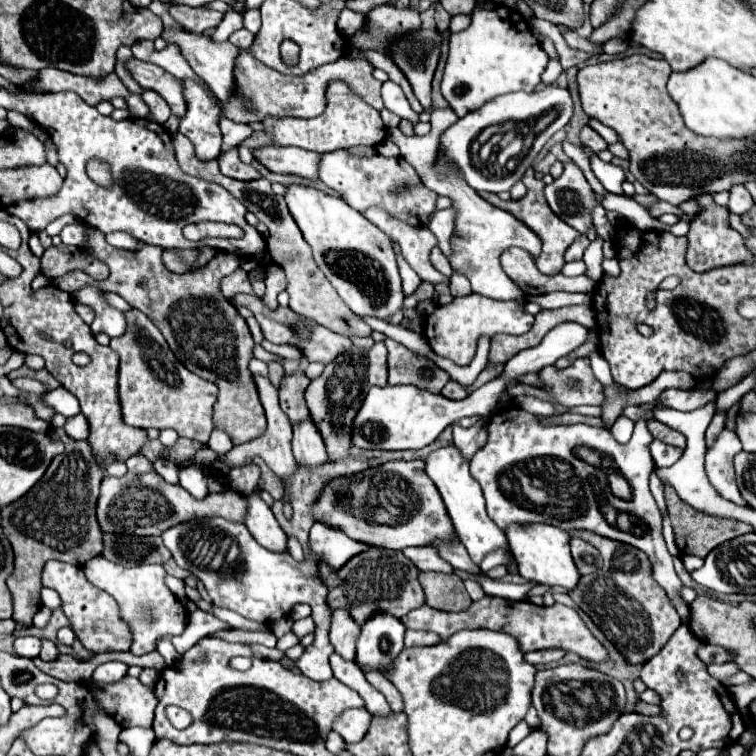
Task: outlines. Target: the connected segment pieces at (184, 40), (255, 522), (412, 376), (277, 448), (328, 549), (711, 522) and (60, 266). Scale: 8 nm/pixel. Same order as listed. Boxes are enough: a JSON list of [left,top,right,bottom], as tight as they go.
[[161,29,241,103],[245,491,289,551],[385,339,451,393],[223,377,297,479],[311,523,367,569],[665,487,753,559],[43,245,109,281]]

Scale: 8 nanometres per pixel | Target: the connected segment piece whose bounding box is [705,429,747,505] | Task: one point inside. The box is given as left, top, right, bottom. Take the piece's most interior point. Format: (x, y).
(719, 460)

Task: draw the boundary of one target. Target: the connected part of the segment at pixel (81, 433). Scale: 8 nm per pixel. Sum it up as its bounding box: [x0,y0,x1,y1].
[63,413,89,439]

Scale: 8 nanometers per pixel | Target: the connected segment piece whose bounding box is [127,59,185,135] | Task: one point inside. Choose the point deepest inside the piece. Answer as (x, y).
(149, 76)

